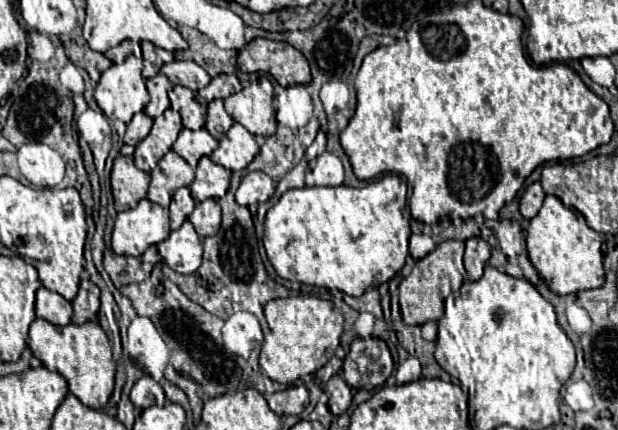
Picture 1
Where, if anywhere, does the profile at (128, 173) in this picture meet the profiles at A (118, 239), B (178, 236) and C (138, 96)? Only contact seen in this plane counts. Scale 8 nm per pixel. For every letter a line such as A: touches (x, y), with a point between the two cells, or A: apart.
A: touches (133, 207)
B: apart
C: apart

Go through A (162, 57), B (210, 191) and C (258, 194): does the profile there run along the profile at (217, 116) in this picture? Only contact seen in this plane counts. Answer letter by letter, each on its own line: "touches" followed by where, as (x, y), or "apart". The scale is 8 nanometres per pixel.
A: apart
B: apart
C: apart

